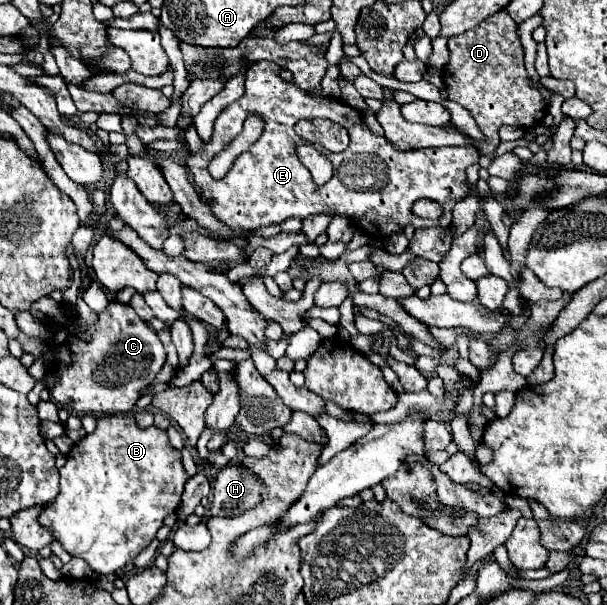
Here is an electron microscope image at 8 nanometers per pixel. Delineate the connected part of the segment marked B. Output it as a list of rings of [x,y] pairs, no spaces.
[[[119,414],[119,416],[97,416],[97,428],[95,432],[87,434],[85,438],[81,438],[73,448],[71,452],[67,454],[67,462],[65,466],[59,470],[61,472],[61,492],[55,500],[51,500],[51,504],[47,504],[39,516],[39,524],[45,526],[47,530],[51,530],[53,534],[53,540],[61,542],[61,546],[71,554],[71,556],[77,556],[77,558],[83,558],[97,574],[113,574],[117,568],[123,568],[125,564],[129,564],[157,534],[157,530],[163,526],[163,518],[167,514],[173,514],[175,508],[179,506],[181,502],[181,494],[183,494],[183,486],[187,482],[187,472],[183,470],[183,464],[181,464],[181,454],[177,450],[173,450],[169,446],[169,440],[167,440],[167,432],[151,426],[151,428],[145,428],[141,430],[137,424],[135,424],[135,418],[133,414]]]

